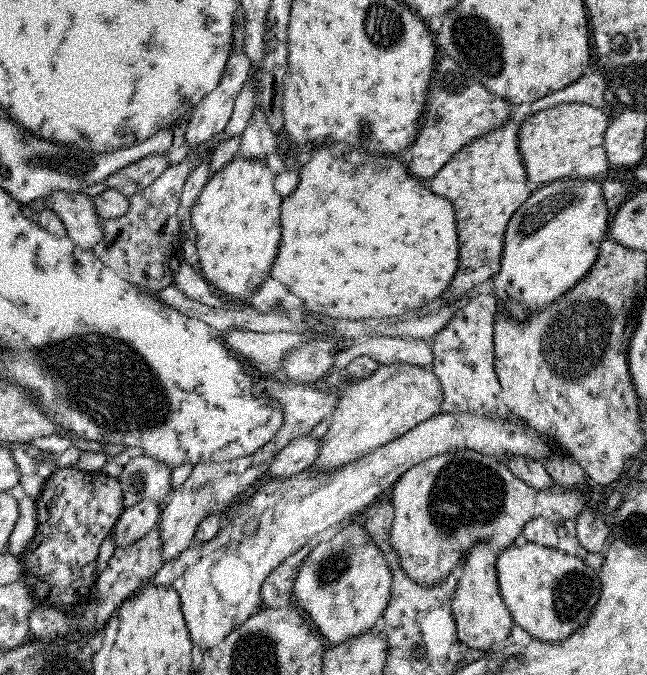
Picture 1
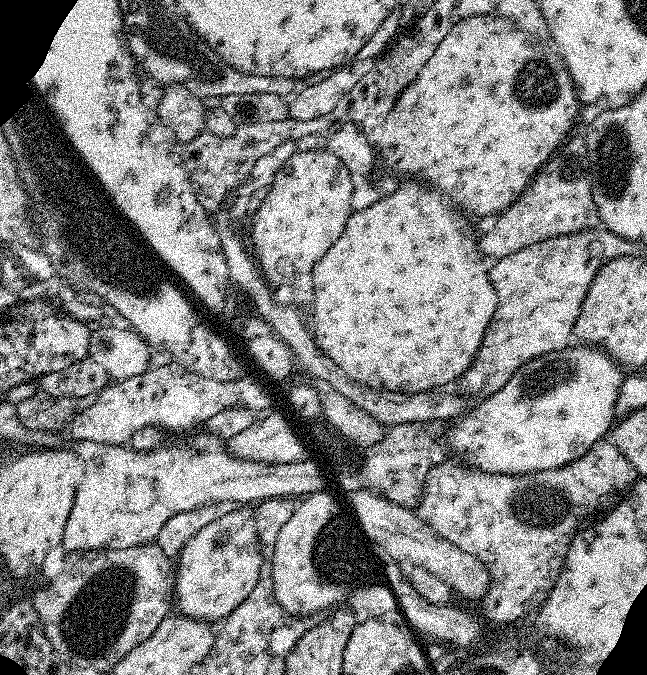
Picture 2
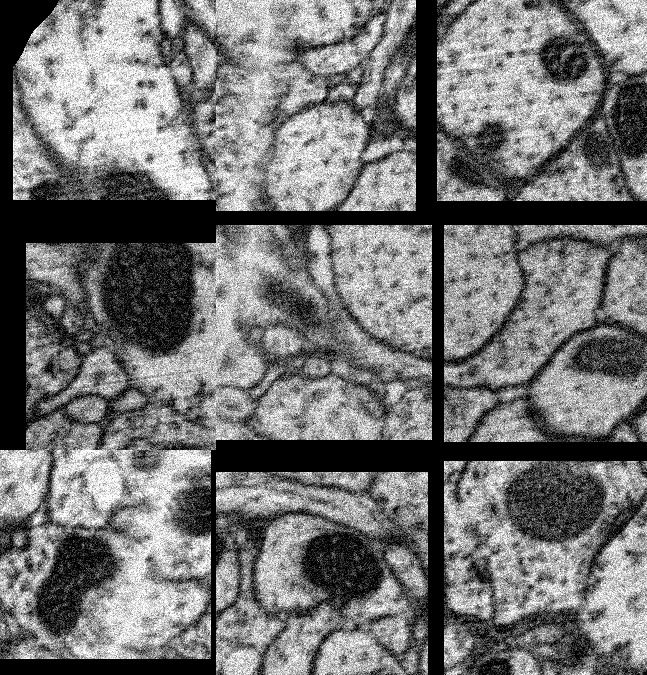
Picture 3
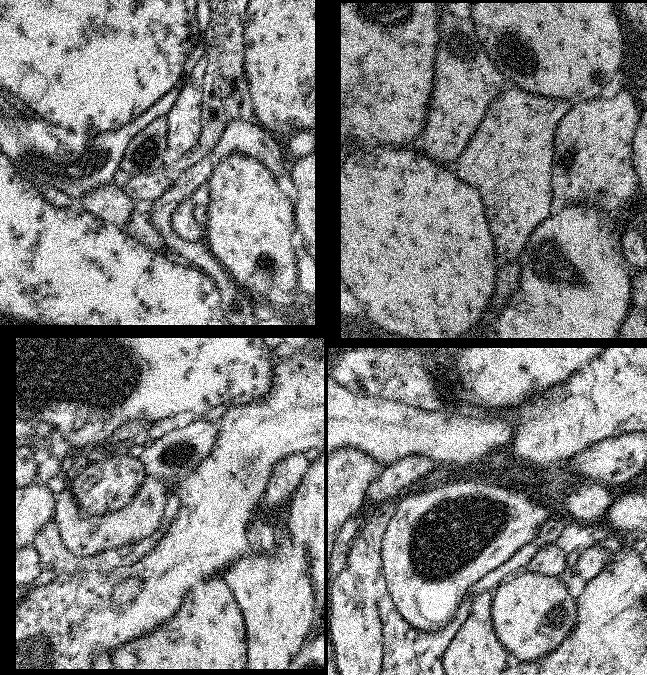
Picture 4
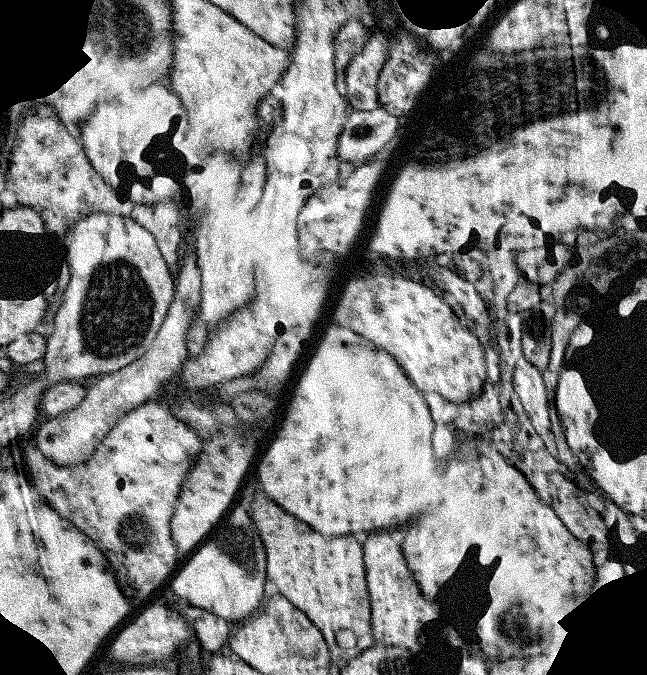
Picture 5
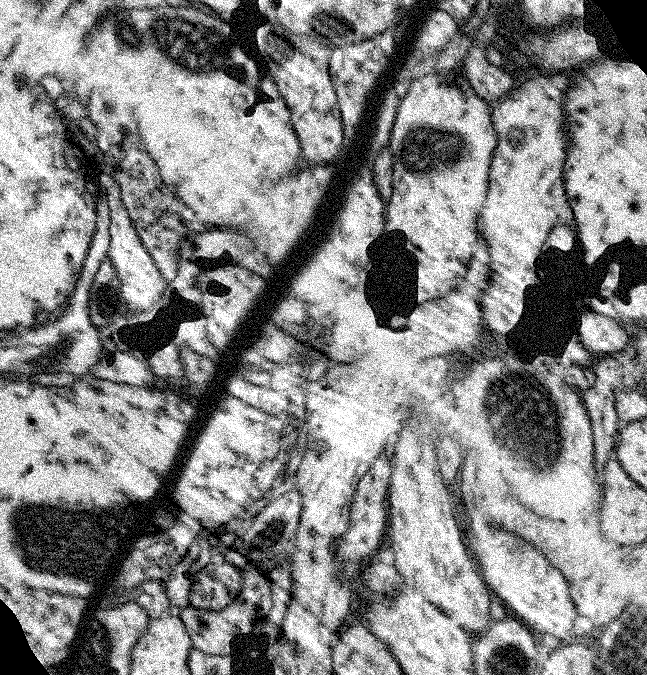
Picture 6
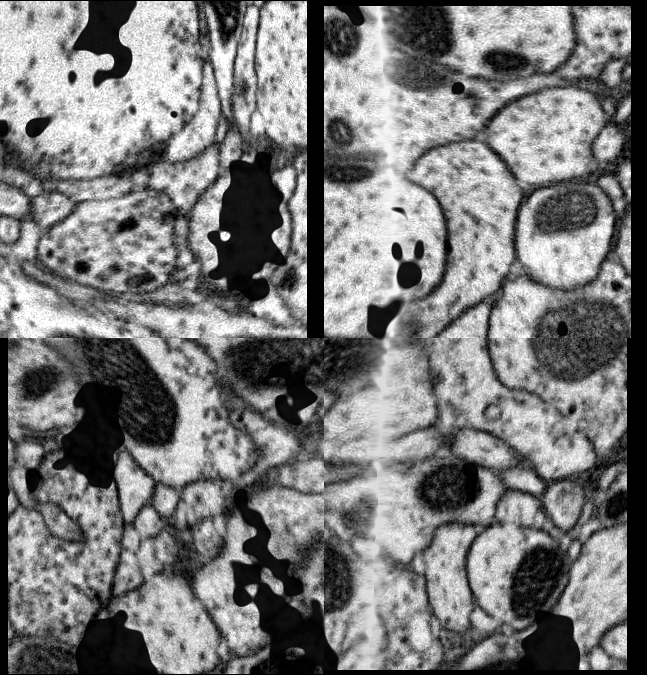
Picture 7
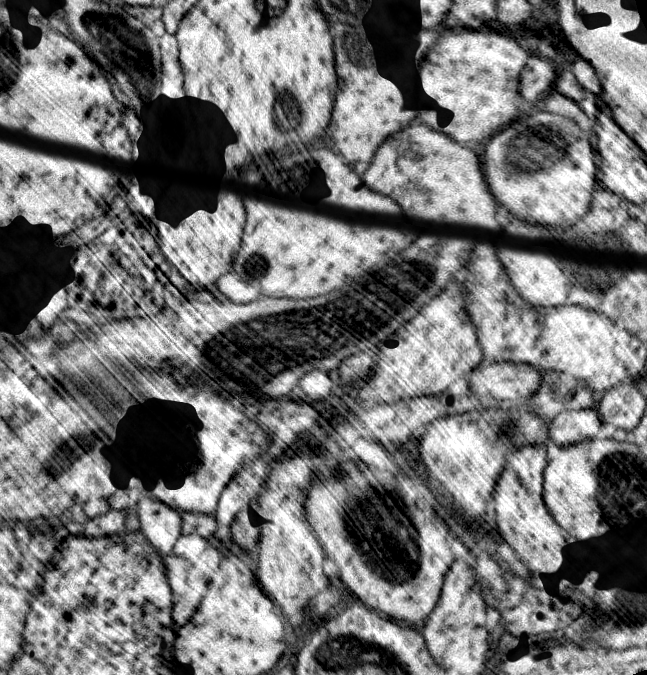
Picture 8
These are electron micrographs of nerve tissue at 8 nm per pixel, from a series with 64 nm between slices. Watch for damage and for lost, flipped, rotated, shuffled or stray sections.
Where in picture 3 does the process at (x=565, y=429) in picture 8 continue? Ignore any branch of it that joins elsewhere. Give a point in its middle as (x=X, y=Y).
(x=394, y=634)

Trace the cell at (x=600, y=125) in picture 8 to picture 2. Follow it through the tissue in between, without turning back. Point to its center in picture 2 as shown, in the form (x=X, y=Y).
(x=646, y=439)

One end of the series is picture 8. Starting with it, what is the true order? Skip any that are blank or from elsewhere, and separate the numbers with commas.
8, 7, 3, 1, 2, 5, 4, 6

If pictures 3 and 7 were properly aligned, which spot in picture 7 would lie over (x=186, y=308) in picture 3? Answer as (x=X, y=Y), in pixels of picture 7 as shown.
(x=160, y=385)

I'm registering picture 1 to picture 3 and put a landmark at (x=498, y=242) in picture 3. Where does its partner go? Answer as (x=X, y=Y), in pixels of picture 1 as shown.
(x=407, y=193)

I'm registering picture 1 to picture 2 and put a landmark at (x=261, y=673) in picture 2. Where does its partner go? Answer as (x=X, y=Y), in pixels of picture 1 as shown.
(x=437, y=660)

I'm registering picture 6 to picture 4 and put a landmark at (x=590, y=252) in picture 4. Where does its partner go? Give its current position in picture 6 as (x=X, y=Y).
(x=448, y=108)

